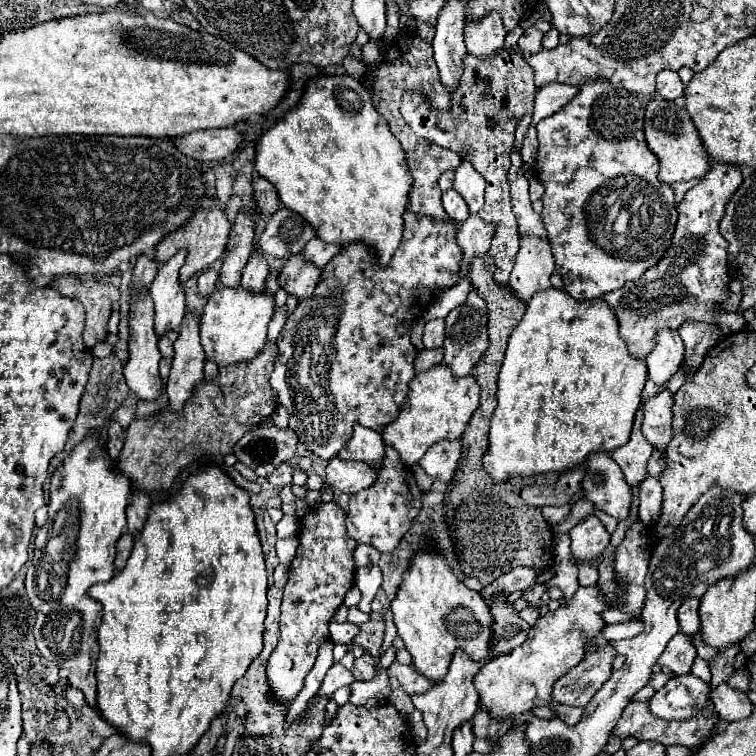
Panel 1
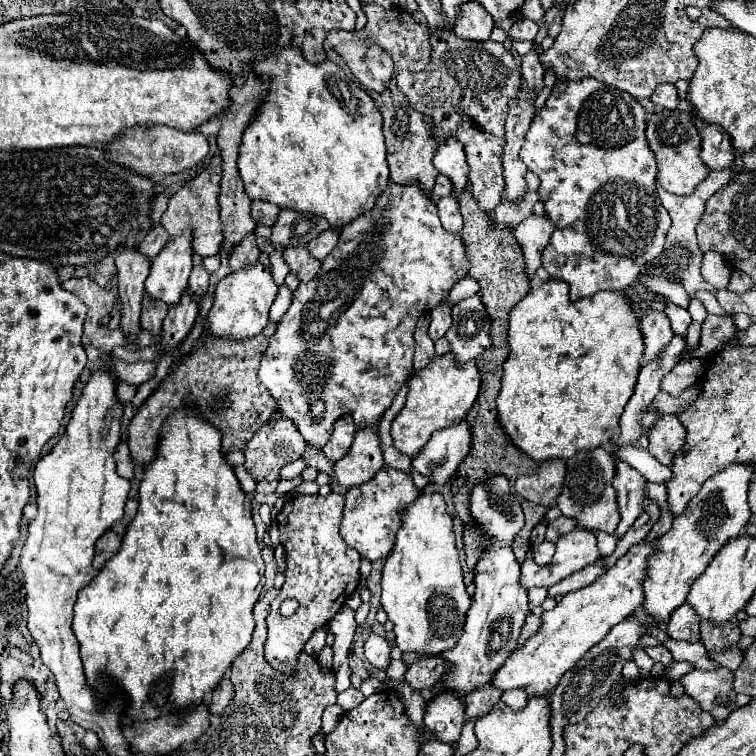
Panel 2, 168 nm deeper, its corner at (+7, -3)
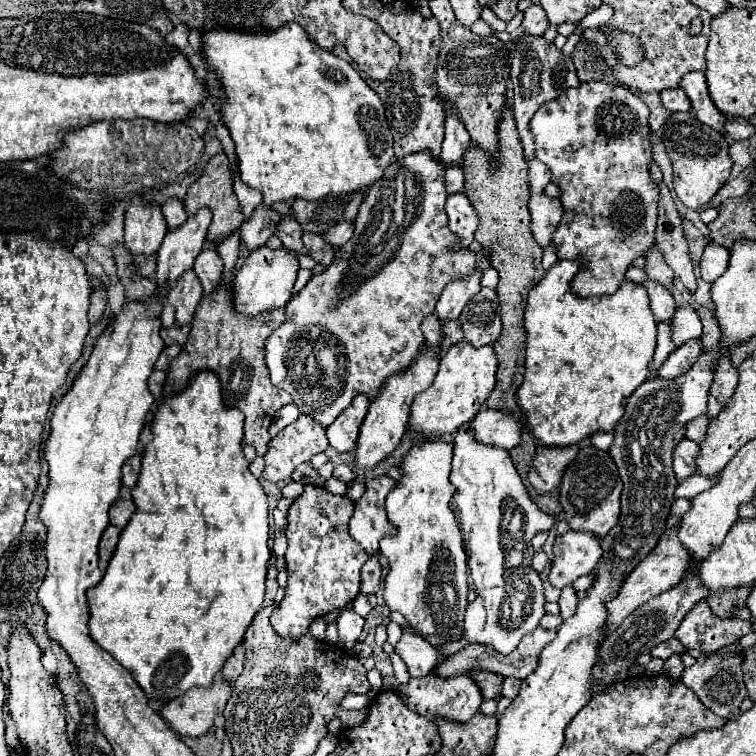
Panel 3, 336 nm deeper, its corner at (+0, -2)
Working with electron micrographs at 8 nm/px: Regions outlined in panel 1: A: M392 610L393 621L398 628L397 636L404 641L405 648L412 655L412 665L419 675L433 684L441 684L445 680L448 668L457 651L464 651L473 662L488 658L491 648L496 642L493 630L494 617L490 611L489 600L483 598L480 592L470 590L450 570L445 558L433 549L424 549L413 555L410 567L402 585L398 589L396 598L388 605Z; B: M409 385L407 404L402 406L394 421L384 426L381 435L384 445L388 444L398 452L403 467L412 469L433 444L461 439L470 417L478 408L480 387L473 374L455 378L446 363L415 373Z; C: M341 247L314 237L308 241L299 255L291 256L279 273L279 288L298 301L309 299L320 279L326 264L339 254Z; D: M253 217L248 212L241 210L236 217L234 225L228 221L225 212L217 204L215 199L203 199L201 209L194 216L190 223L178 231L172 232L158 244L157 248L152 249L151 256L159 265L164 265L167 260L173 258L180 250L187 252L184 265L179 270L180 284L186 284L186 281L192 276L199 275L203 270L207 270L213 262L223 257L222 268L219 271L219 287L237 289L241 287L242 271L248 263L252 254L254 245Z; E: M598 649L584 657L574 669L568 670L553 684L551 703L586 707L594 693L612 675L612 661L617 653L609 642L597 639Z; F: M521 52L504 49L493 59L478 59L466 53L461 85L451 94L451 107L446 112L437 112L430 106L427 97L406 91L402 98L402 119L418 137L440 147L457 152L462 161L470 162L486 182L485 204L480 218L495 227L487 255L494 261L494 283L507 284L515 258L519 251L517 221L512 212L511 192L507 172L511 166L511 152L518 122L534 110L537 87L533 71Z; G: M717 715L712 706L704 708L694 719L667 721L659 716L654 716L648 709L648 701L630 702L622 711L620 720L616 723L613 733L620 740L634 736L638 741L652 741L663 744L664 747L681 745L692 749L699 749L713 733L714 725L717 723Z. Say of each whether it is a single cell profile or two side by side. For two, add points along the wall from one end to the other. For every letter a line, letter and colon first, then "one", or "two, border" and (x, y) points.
A: one
B: one
C: two, border (301, 252), (311, 263), (320, 271)
D: two, border (233, 225), (230, 229), (223, 256)
E: one
F: one
G: one

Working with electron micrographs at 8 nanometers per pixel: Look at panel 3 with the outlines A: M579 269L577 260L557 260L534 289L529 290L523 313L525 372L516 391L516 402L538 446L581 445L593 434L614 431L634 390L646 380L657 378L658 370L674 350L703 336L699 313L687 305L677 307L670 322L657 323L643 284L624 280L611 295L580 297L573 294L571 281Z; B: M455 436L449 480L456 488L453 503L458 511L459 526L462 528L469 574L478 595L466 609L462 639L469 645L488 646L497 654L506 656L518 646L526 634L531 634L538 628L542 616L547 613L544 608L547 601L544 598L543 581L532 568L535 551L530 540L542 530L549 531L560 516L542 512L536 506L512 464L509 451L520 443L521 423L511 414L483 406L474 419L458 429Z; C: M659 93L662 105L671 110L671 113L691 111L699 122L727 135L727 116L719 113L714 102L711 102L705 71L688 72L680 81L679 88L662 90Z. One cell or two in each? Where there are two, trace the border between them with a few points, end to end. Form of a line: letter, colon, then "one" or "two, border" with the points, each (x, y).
A: two, border (657, 323), (655, 350), (648, 365), (649, 378)
B: two, border (469, 422), (470, 431), (477, 441), (502, 447), (508, 451)
C: two, border (679, 88), (687, 95), (691, 110)

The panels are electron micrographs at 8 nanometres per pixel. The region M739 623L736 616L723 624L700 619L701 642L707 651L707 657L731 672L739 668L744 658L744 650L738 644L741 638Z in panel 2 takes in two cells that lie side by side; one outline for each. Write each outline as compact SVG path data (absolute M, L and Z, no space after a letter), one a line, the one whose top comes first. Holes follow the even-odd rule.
M733 616L727 623L715 624L708 619L700 619L701 642L706 651L719 653L736 645L741 638L740 621Z
M739 644L731 645L727 651L721 651L719 653L707 651L706 653L709 659L714 660L715 663L719 663L721 667L725 667L731 672L739 668L744 658L744 650L741 650Z

